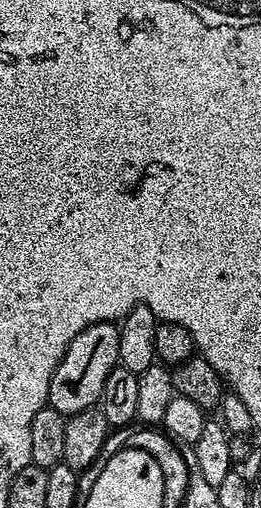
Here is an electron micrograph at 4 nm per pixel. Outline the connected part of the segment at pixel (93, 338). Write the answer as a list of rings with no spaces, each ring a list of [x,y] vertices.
[[[113,322],[92,324],[68,344],[64,356],[59,360],[56,372],[52,372],[52,380],[48,388],[48,404],[56,412],[64,415],[84,412],[99,405],[104,380],[119,365],[120,336],[119,327]]]

